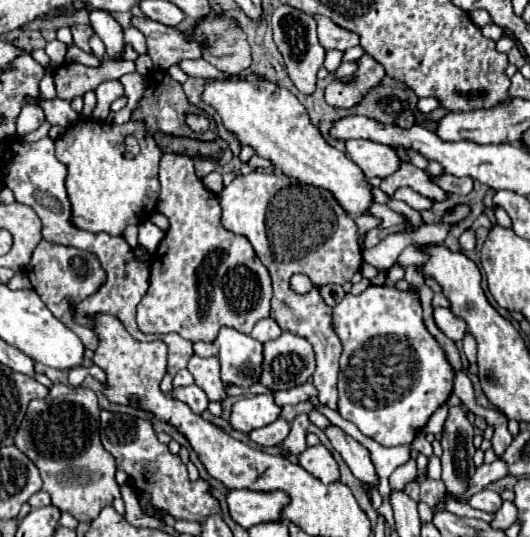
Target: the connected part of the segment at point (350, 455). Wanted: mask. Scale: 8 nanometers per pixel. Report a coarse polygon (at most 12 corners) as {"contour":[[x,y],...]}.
{"contour":[[331,425],[325,431],[335,451],[359,481],[377,487],[369,451]]}

